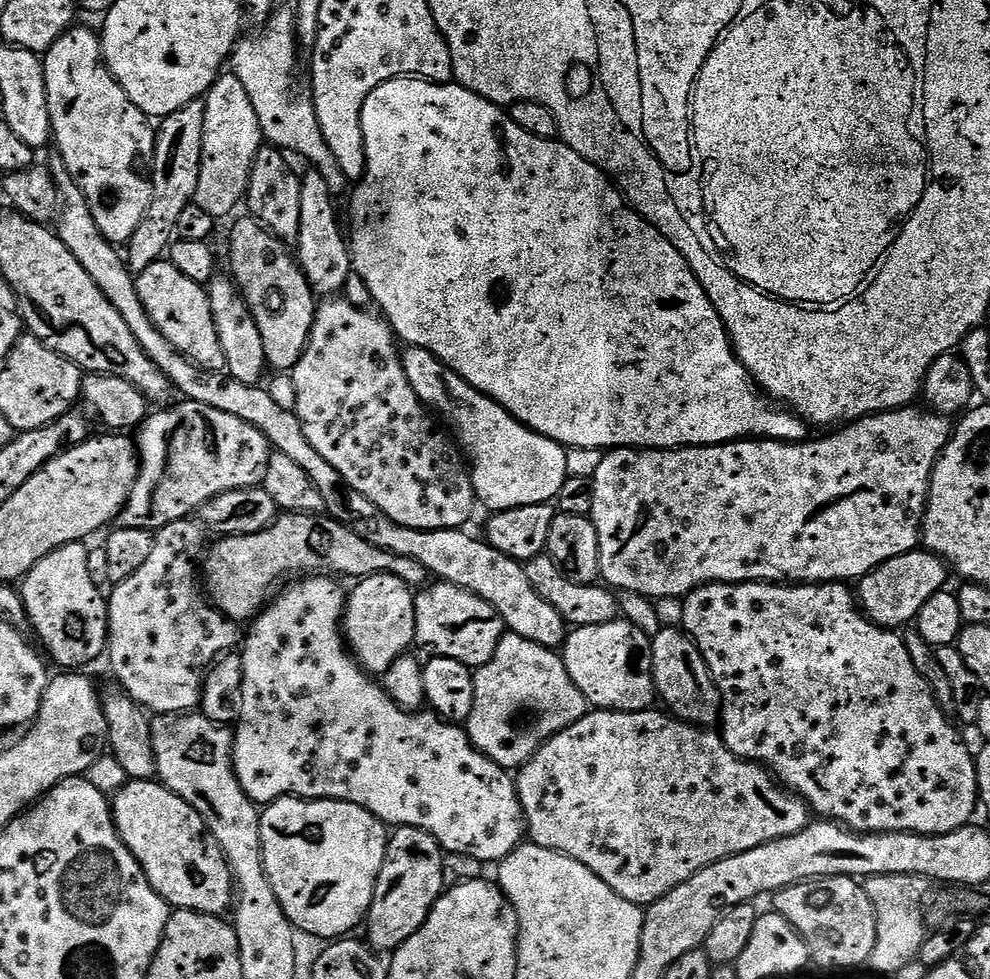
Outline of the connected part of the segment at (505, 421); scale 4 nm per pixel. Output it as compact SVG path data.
M408 346L403 349L402 359L406 378L410 378L410 386L414 386L414 394L418 394L425 408L449 424L447 427L451 435L458 441L470 465L476 499L483 507L484 504L488 507L489 513L505 512L535 504L552 504L555 501L558 490L562 490L562 482L566 482L569 478L567 451L564 445L538 434L520 420L515 420L501 404L467 384L459 374L446 367L434 354L415 346Z

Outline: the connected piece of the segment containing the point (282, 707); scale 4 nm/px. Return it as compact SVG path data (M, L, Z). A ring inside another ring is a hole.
M317 574L297 579L289 583L292 584L289 588L281 587L264 605L260 615L251 621L249 628L252 629L243 637L240 652L243 707L240 720L234 724L232 737L232 765L242 790L246 790L248 797L258 806L273 804L283 796L299 796L302 800L350 802L354 806L362 806L370 814L377 816L386 826L426 830L426 834L435 838L445 853L470 854L470 858L478 858L485 862L505 860L514 849L520 847L526 836L524 811L520 805L513 773L507 768L498 766L490 758L486 758L486 754L478 751L461 725L453 724L450 720L442 720L431 710L408 711L401 708L394 702L394 698L390 698L383 683L376 681L375 684L372 681L375 679L356 663L355 656L346 647L342 631L346 592L335 583L339 584L327 575Z

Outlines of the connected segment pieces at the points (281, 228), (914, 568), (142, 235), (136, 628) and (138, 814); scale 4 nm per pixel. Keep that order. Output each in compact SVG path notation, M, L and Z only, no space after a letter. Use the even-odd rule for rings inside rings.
M263 146L254 158L252 172L249 174L246 195L247 211L253 220L260 221L268 231L273 232L283 244L295 245L298 226L302 215L301 173L292 169L292 164L281 149Z
M927 550L907 552L898 558L890 558L890 562L867 572L858 581L858 604L872 623L889 630L900 630L915 621L922 606L926 606L934 594L945 591L948 576L949 565L941 557Z
M203 99L174 110L174 114L159 121L156 132L156 153L152 155L150 175L152 177L152 201L146 218L142 218L138 230L134 230L126 245L128 268L134 274L146 270L158 262L171 249L178 226L178 217L186 206L193 204L199 182L199 167L202 166L203 148Z
M192 518L183 520L175 520L166 525L165 528L159 529L155 533L156 541L154 542L154 550L148 555L147 561L134 574L130 574L130 578L126 578L126 582L115 585L111 589L108 601L108 646L106 649L106 660L112 663L112 672L116 675L116 680L121 689L128 693L128 696L135 704L139 704L141 708L152 714L188 714L193 711L201 703L203 694L205 676L208 675L209 669L220 659L224 653L233 651L241 643L242 632L239 632L237 621L232 620L229 616L223 616L218 609L208 599L207 595L202 591L201 585L198 583L198 569L202 564L202 557L206 552L206 543L204 544L204 536L206 537L206 529L203 524Z
M129 780L111 805L122 842L142 866L150 886L168 905L218 917L233 907L234 885L228 860L190 802L156 780Z

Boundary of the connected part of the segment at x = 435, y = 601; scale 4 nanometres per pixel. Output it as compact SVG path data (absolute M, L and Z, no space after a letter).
M432 582L429 588L415 593L416 598L416 639L417 645L429 648L429 653L446 658L454 658L454 662L462 662L470 669L478 669L490 658L494 658L494 650L498 650L498 642L505 634L504 619L482 598L470 594L464 588L443 582Z

